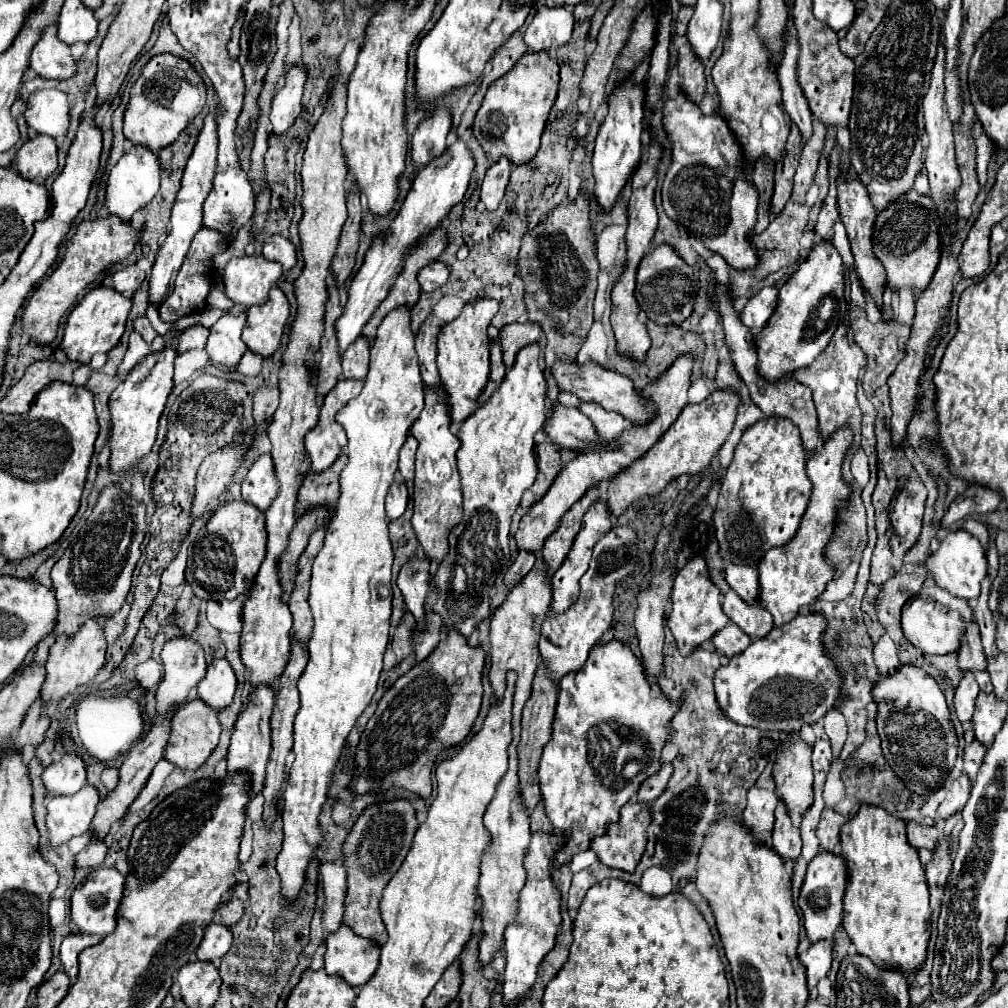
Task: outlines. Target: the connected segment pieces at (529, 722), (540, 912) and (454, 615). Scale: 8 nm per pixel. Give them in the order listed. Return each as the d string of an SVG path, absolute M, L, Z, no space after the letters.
M538 666L534 686L532 686L532 696L524 706L522 714L522 736L518 744L518 778L520 778L520 794L524 798L524 804L528 810L534 810L534 806L540 802L540 782L538 782L538 762L542 756L542 748L550 740L552 734L552 720L554 720L554 710L556 710L556 688L552 680L548 680L546 672L542 666Z
M538 832L532 834L528 856L526 856L528 878L518 896L516 918L512 924L506 926L506 932L504 932L506 970L504 970L502 988L504 988L504 984L506 984L506 988L502 990L502 1002L506 1006L510 1006L512 1002L518 1002L522 996L526 996L526 992L532 988L532 984L536 980L538 964L554 948L556 932L558 932L562 918L560 918L560 892L552 882L552 874L550 874L552 852L548 852L548 848L560 846L558 842L564 842L564 840L566 840L566 836L560 836L560 834L554 834L554 836L548 836L546 832L542 832L542 836L538 836Z
M530 344L518 352L514 366L506 372L500 388L492 394L492 398L482 404L458 430L458 438L462 442L456 458L458 472L462 484L462 508L464 518L450 532L450 550L438 566L438 572L430 578L430 582L440 590L438 602L432 606L432 612L442 618L442 626L454 628L464 638L490 614L488 600L490 590L496 584L500 572L510 564L510 522L520 504L520 498L526 488L530 488L536 480L536 456L534 456L534 434L544 426L546 420L546 380L544 372L538 366L540 346Z

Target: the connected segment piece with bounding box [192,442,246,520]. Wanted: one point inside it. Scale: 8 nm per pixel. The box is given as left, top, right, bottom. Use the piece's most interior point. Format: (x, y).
(217, 472)

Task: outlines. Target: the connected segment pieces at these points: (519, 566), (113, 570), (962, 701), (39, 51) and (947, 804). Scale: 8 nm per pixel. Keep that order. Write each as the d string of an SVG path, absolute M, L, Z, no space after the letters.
M518 550L518 556L516 556L514 564L510 566L510 570L508 570L508 574L506 574L504 582L506 582L508 586L512 586L514 578L516 578L516 576L522 576L522 574L526 576L526 572L530 572L530 568L534 566L534 562L536 562L536 556L534 556L532 552L526 552L526 550Z
M120 484L102 488L92 514L88 516L78 538L66 548L64 556L52 568L52 584L58 600L58 618L46 640L40 640L34 660L46 662L50 646L60 634L78 632L78 628L94 616L110 616L118 612L130 590L132 572L140 560L140 546L146 534L146 506L132 498Z
M962 672L960 684L954 692L954 708L958 714L960 722L970 722L972 720L972 712L974 712L974 700L978 696L980 688L976 684L976 678L972 672Z
M50 24L42 30L30 54L30 68L42 78L66 80L76 72L76 60L70 56L70 46L60 42L56 26Z
M960 774L948 788L944 802L938 806L938 816L952 816L954 812L962 810L968 796L970 796L970 778L966 778L964 774Z

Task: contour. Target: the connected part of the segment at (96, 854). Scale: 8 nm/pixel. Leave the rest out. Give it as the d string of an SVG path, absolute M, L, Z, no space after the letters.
M92 840L80 854L76 854L74 858L74 866L76 868L90 868L90 866L100 866L106 858L106 844L104 840Z

